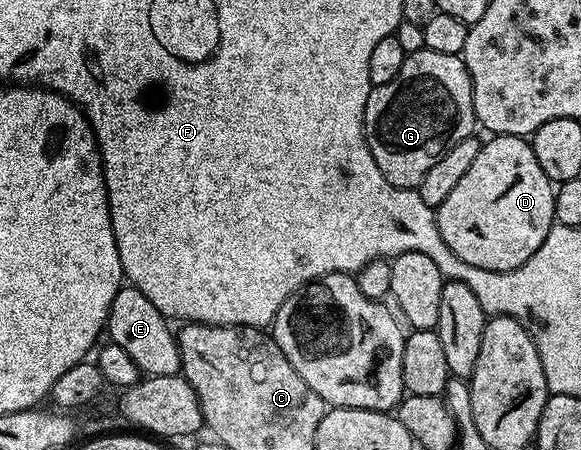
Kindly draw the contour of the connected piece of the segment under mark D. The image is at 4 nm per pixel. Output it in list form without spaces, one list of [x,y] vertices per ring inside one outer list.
[[[493,136],[481,145],[475,163],[468,168],[467,174],[443,198],[443,202],[435,210],[435,219],[439,234],[453,253],[463,262],[471,266],[479,266],[492,272],[515,270],[527,262],[543,246],[543,238],[553,229],[553,197],[555,195],[554,181],[543,174],[543,166],[535,159],[533,145],[523,136]]]

